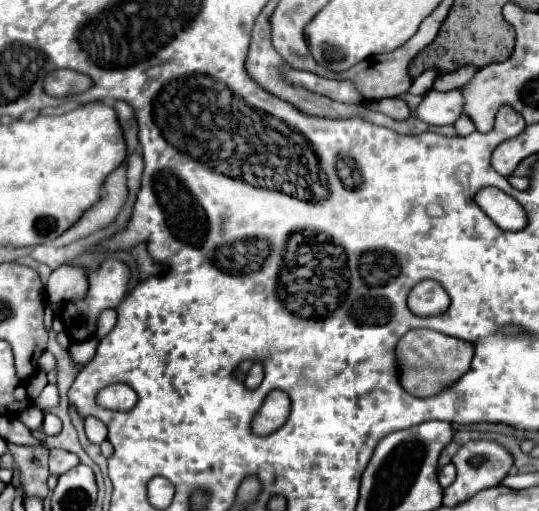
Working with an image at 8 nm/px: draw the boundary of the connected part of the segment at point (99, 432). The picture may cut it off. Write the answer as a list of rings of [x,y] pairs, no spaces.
[[[86,418],[84,428],[86,428],[86,436],[92,444],[102,444],[106,440],[106,426],[102,422],[98,422],[96,418]]]

